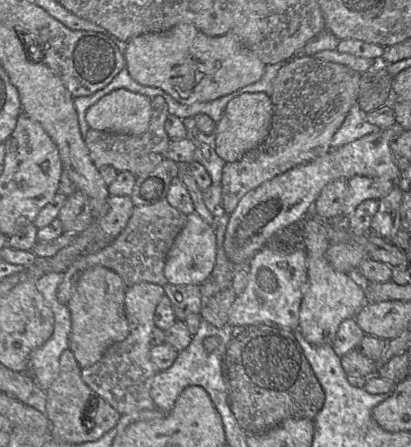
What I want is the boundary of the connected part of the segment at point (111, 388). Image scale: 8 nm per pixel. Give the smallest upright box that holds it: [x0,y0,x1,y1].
[81,282,164,415]

